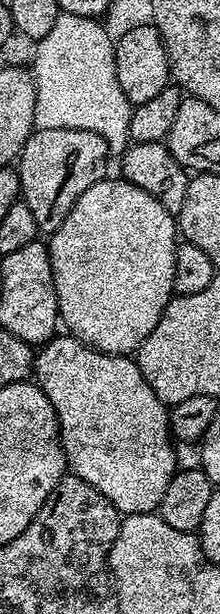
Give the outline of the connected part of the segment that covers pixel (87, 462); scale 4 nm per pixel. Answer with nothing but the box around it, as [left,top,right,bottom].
[35,335,179,515]

